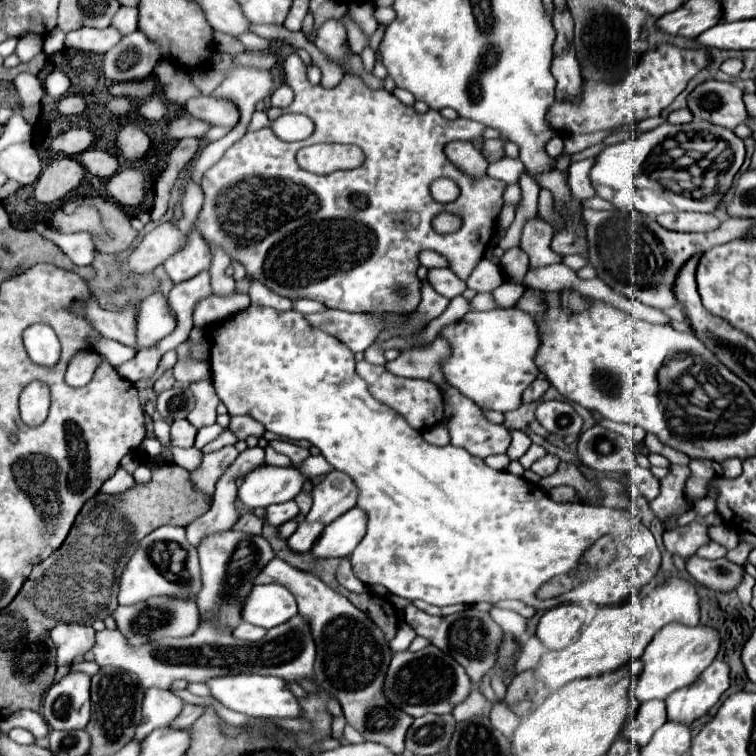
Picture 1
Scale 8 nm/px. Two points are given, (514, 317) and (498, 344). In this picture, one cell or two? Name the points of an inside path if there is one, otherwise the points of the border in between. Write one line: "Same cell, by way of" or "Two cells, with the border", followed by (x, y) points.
Same cell, by way of (518, 328)

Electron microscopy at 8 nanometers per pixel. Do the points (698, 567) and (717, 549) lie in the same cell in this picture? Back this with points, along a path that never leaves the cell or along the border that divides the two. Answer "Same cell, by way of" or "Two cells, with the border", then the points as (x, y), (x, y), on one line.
Two cells, with the border (696, 555), (698, 555), (700, 558), (705, 558), (708, 560), (717, 560), (718, 558), (723, 558), (724, 556), (726, 556)

